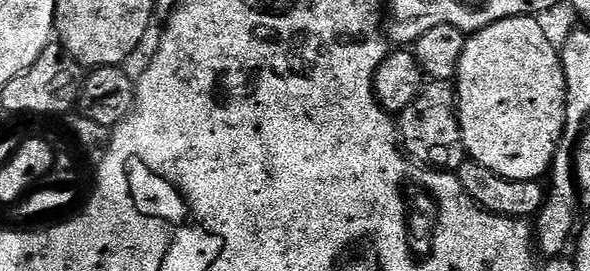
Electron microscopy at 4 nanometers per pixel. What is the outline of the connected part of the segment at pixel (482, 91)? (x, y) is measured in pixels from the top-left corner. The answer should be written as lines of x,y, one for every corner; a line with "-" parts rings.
518,16
505,18
501,22
493,22
493,26
485,26
480,32
472,32
467,36
467,45
461,54
457,79
454,81
457,93
457,111
459,113
459,129
463,139
464,153
470,159
476,160
485,170
493,170
493,174
501,174
501,178
510,180
537,180
542,181
551,169
551,162
555,151
564,143
563,123
565,122
565,106
567,105
567,87
565,74
559,61
559,49
554,48
545,38
544,31
538,26
535,16

